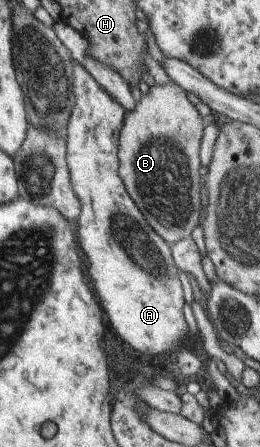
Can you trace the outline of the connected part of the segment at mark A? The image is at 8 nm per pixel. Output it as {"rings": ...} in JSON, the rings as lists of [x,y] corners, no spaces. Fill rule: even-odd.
{"rings":[[[71,59],[72,81],[70,91],[74,96],[64,136],[66,138],[66,165],[70,183],[77,195],[80,211],[74,225],[79,252],[87,260],[87,274],[93,282],[93,290],[105,312],[109,326],[125,340],[141,357],[161,361],[163,356],[178,352],[188,326],[182,315],[183,293],[177,279],[178,268],[174,265],[169,245],[147,224],[127,194],[118,175],[118,132],[126,110],[116,103],[89,76],[77,61]]]}

